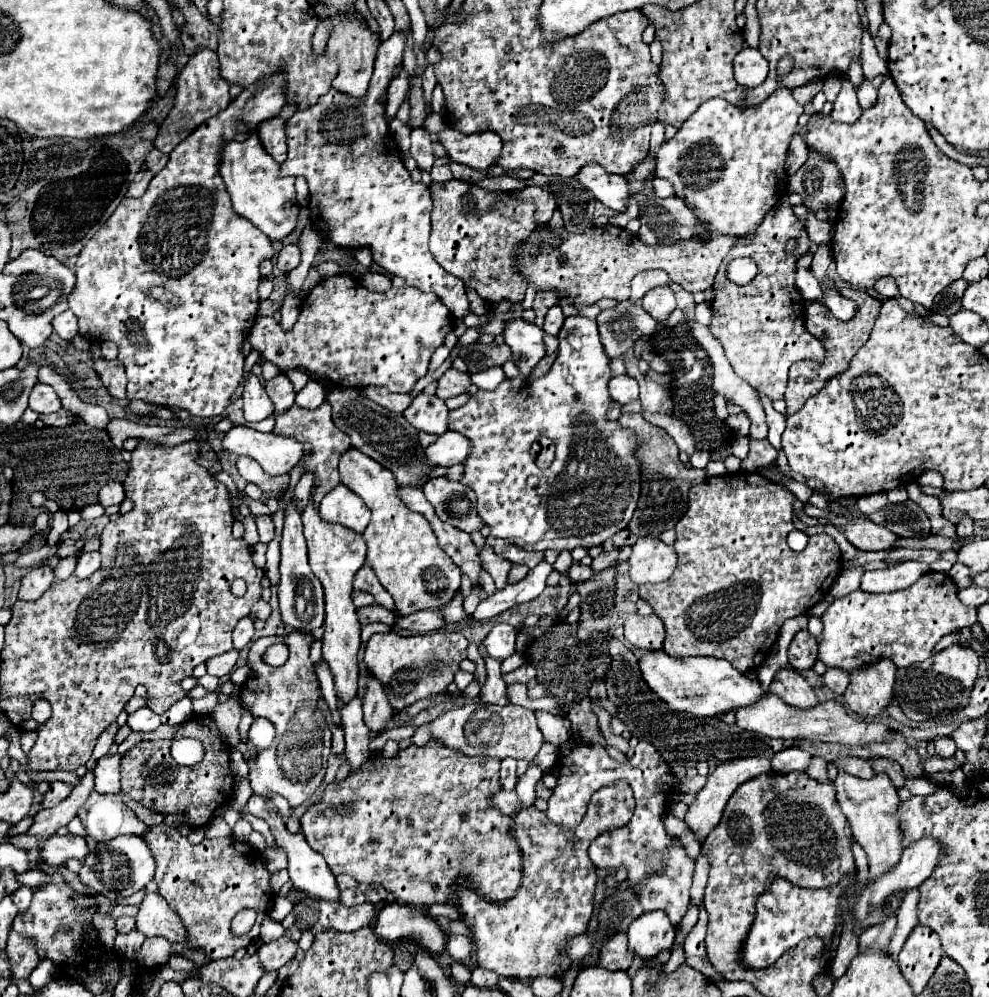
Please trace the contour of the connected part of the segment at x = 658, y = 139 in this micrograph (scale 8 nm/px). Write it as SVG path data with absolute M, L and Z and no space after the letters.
M657 121L655 127L653 127L653 133L651 133L651 149L649 149L649 157L653 159L655 157L655 151L665 143L665 137L663 137L663 125Z

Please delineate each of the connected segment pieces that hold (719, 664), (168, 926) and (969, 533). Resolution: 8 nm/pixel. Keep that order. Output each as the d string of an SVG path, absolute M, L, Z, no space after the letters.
M651 651L639 659L639 667L647 685L663 701L667 701L675 711L691 713L697 717L715 717L725 711L747 707L767 695L759 679L751 679L733 669L731 663L715 657L671 659L665 651Z
M147 893L139 905L135 929L141 931L145 937L163 935L169 941L183 941L187 939L187 931L175 911L171 911L165 899L159 893Z
M963 515L963 519L959 519L957 527L957 537L973 537L973 519L969 515Z

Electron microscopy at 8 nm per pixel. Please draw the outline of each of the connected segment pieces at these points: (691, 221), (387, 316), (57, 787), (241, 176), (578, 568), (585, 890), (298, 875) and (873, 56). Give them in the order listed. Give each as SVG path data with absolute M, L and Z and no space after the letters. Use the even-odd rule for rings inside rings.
M645 159L633 167L633 195L639 203L639 219L641 219L641 229L639 229L639 239L647 245L655 243L677 243L677 241L691 241L697 239L701 241L701 233L705 231L705 223L699 223L695 219L695 213L683 203L679 197L669 197L669 199L659 199L651 193L651 179L649 171L655 169L655 161ZM649 177L649 179L645 179Z
M333 275L315 285L303 299L299 319L289 333L285 333L273 317L261 317L251 327L249 341L265 361L275 363L281 371L307 369L343 387L383 385L391 393L409 393L415 381L427 373L431 355L443 345L445 335L451 331L453 317L437 295L421 293L415 287L391 287L383 293L371 293L363 285L339 285L339 275Z
M53 781L49 785L49 791L43 797L43 807L55 807L57 803L61 803L69 793L71 793L71 785L69 783L61 783L61 781Z
M247 135L247 139L223 145L219 155L219 173L225 181L227 193L231 195L233 209L241 217L249 219L269 239L281 241L295 229L297 223L297 199L295 199L295 177L279 177L279 163L263 151L259 135Z
M573 561L571 569L569 569L569 577L571 577L571 581L587 581L587 579L591 577L591 573L593 573L593 569L581 565L579 561Z
M617 781L613 785L607 785L605 789L595 791L589 803L589 811L583 817L581 825L569 831L555 827L555 823L551 823L547 815L535 807L515 813L515 825L511 829L511 835L515 837L523 857L523 881L515 897L507 901L487 901L469 883L459 883L453 887L451 901L461 911L461 919L469 925L475 959L479 967L491 969L497 975L519 981L563 975L563 947L567 947L567 939L585 933L593 911L593 893L597 885L597 875L595 875L595 865L587 855L587 849L599 833L623 827L633 817L633 809L635 809L635 799L629 785Z
M251 795L251 799L247 802L245 809L247 809L251 815L261 817L261 819L265 819L265 821L269 823L269 827L271 827L271 831L273 831L273 835L275 835L277 845L287 853L287 859L289 859L287 871L289 871L289 877L291 877L293 885L295 885L299 891L303 891L303 893L305 893L307 897L311 897L311 899L327 899L329 903L339 901L339 887L337 887L335 875L333 875L331 869L327 867L323 855L319 855L317 851L313 851L313 849L307 845L307 841L305 841L305 837L303 837L301 831L299 831L299 833L287 831L283 819L277 815L277 811L271 809L271 805L269 805L263 797L259 797L259 795Z
M863 27L863 37L861 37L861 61L863 61L863 75L867 79L887 73L887 61L879 57L873 37L867 27Z

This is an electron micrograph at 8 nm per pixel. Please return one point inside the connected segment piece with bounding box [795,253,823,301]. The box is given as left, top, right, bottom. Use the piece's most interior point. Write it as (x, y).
(810, 289)

